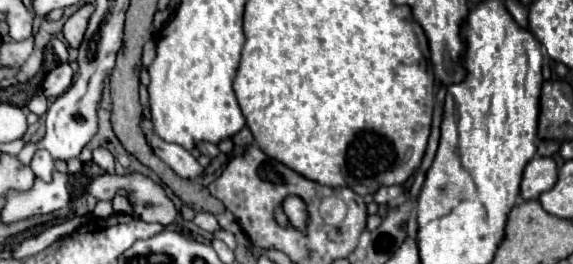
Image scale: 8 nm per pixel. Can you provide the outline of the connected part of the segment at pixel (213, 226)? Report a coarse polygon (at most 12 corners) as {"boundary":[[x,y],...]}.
{"boundary":[[198,212],[194,222],[198,228],[212,232],[220,230],[216,216]]}

